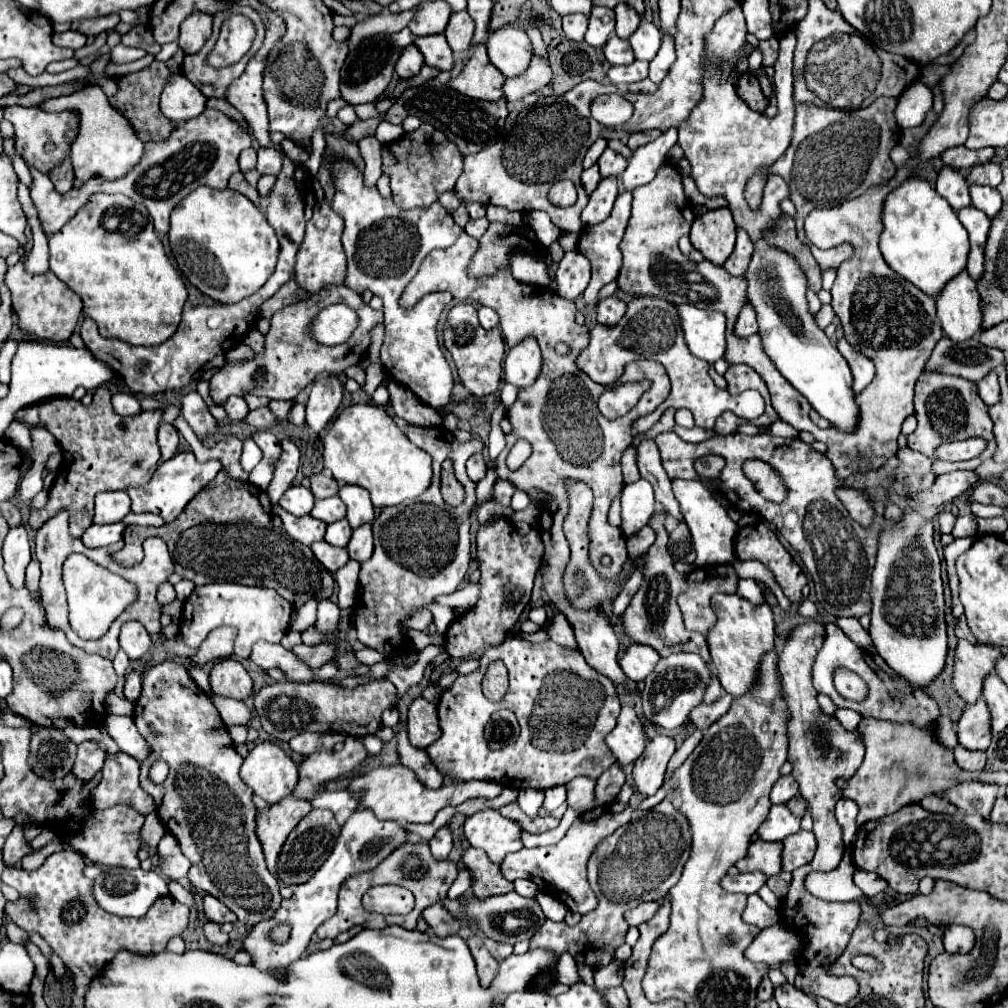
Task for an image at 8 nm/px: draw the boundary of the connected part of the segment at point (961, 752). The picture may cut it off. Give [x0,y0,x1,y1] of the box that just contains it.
[954,744,986,770]

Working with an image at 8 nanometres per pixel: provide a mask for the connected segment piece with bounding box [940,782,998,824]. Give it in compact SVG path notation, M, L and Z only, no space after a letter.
M962 782L960 786L954 786L952 790L940 796L950 800L954 806L958 806L968 814L980 814L988 824L992 824L990 812L998 796L998 786L980 784L980 782Z

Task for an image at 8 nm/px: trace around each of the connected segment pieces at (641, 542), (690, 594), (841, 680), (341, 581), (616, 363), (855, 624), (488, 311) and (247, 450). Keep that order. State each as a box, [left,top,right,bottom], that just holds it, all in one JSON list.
[[626,525,656,560],[678,564,738,636],[836,670,866,700],[334,560,360,608],[578,296,764,432],[834,618,872,650],[478,308,498,330],[242,440,262,472]]

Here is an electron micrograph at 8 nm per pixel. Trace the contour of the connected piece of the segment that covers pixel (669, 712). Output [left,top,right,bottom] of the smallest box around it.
[642,652,712,730]

